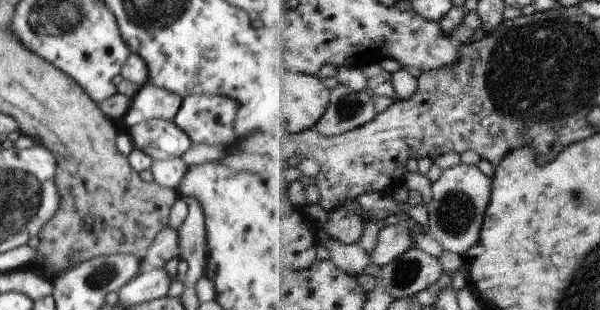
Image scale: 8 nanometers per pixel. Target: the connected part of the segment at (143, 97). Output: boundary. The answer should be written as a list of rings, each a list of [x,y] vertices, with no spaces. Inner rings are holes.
[[[146,83],[130,101],[129,109],[124,115],[124,123],[128,127],[134,127],[150,119],[174,121],[182,101],[180,95],[156,87],[152,83]]]

